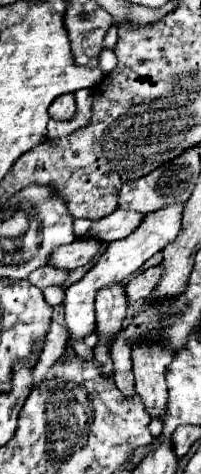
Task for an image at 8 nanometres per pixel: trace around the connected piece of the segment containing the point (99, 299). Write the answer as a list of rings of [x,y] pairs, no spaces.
[[[122,285],[102,287],[96,295],[96,335],[98,343],[94,347],[94,361],[106,379],[112,379],[112,357],[110,341],[124,329],[122,321],[126,317],[126,293]]]

